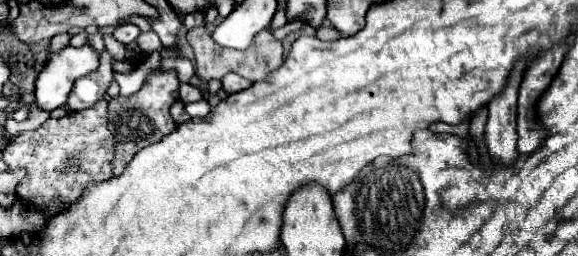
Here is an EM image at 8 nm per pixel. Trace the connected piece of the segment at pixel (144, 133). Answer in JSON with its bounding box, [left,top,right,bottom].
[109,70,179,174]

